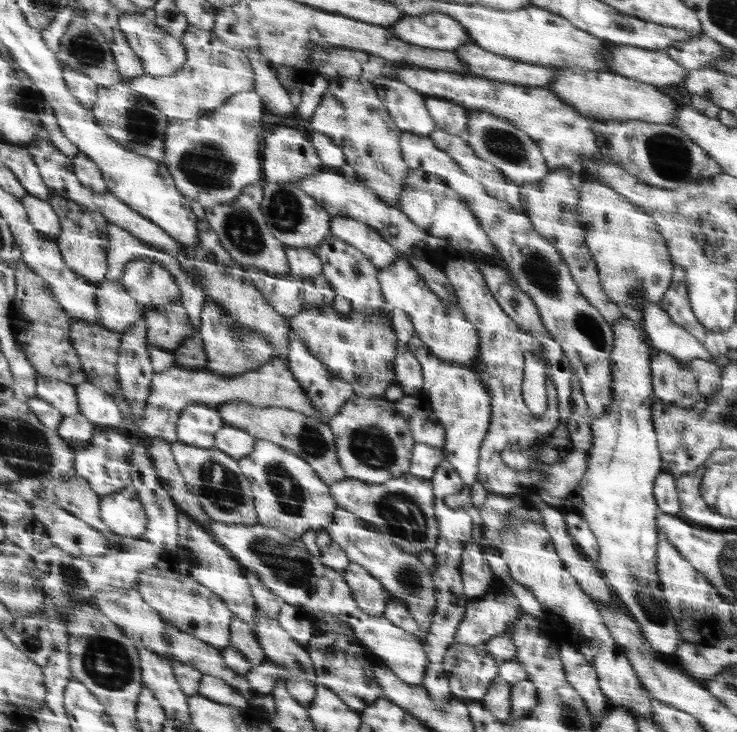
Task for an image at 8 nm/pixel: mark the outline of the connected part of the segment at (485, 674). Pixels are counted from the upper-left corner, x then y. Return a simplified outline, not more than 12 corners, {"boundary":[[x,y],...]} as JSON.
{"boundary":[[453,642],[443,668],[460,701],[481,701],[499,678],[484,643]]}

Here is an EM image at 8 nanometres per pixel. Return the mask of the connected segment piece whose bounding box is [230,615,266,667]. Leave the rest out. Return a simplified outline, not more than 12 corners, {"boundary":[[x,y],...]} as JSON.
{"boundary":[[233,616],[231,647],[244,653],[252,666],[266,656],[251,625]]}

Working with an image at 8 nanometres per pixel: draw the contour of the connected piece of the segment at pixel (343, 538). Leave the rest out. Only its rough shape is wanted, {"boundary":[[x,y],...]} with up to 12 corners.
{"boundary":[[338,507],[328,534],[408,607],[423,633],[438,602],[430,570]]}

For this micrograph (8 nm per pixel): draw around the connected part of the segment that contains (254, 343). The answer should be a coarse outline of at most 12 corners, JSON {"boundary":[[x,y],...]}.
{"boundary":[[205,301],[206,370],[237,377],[271,361],[273,346]]}

